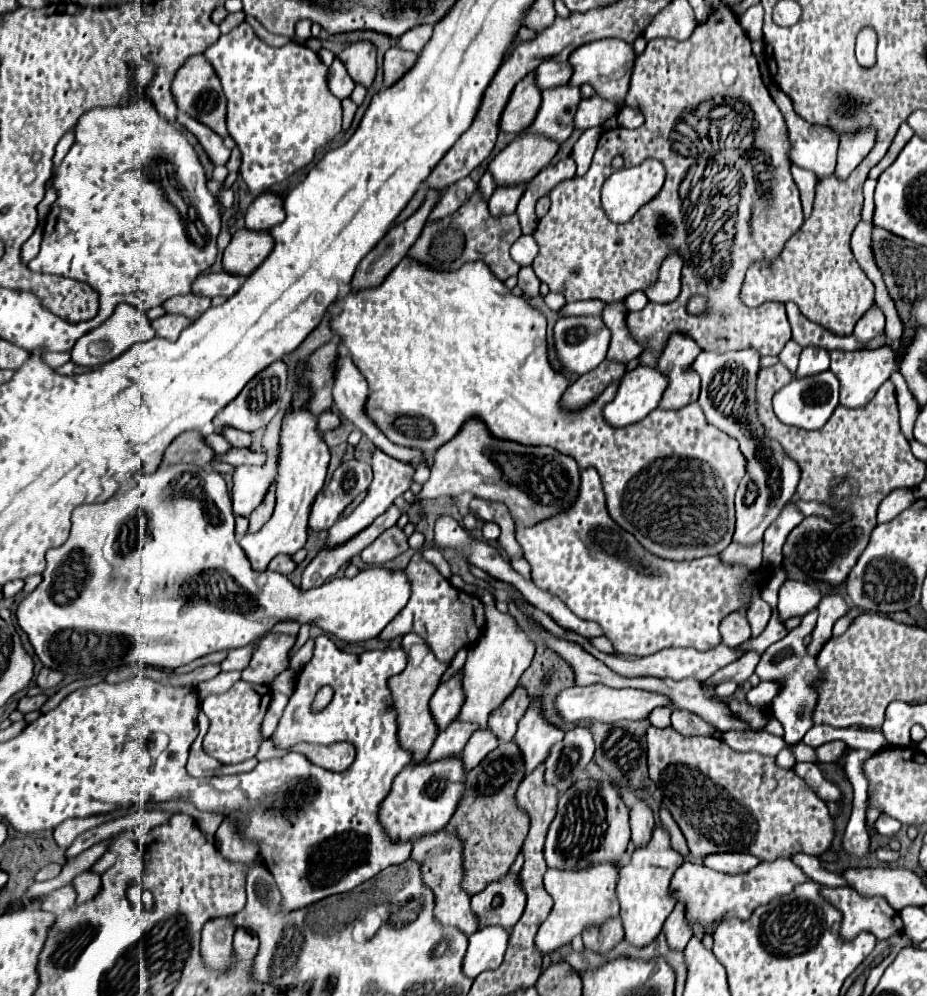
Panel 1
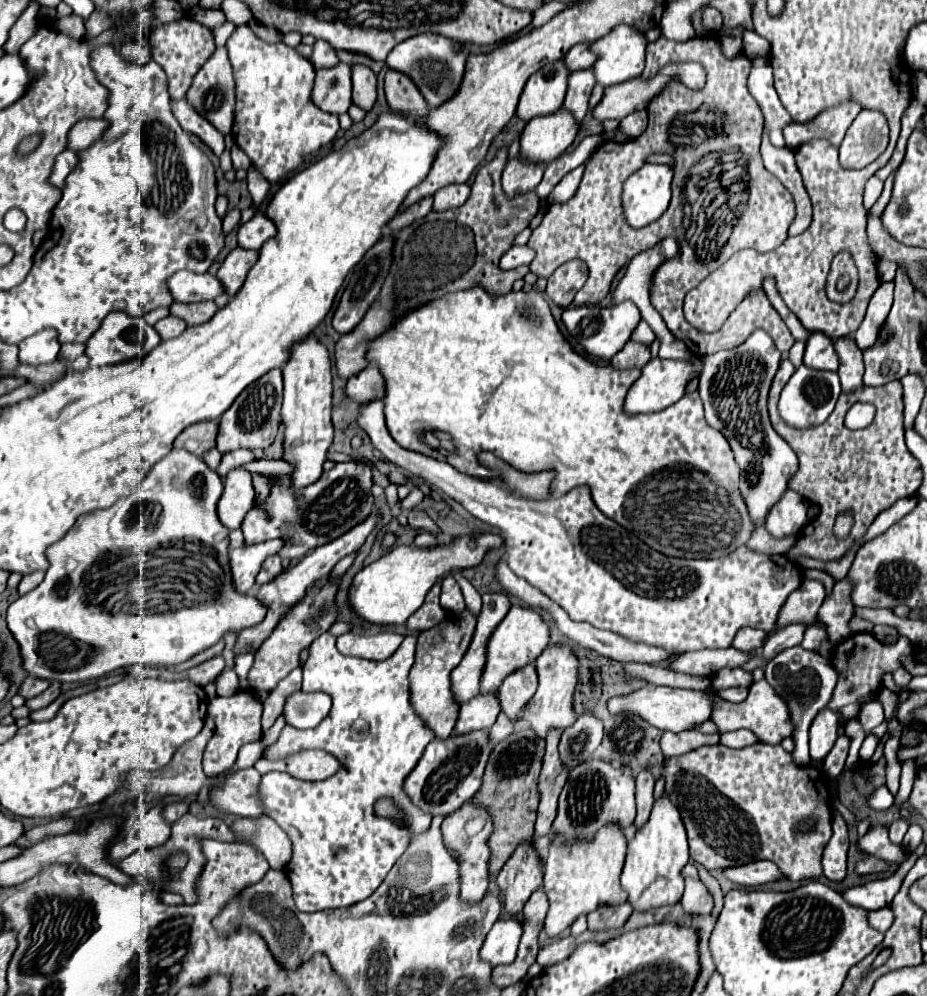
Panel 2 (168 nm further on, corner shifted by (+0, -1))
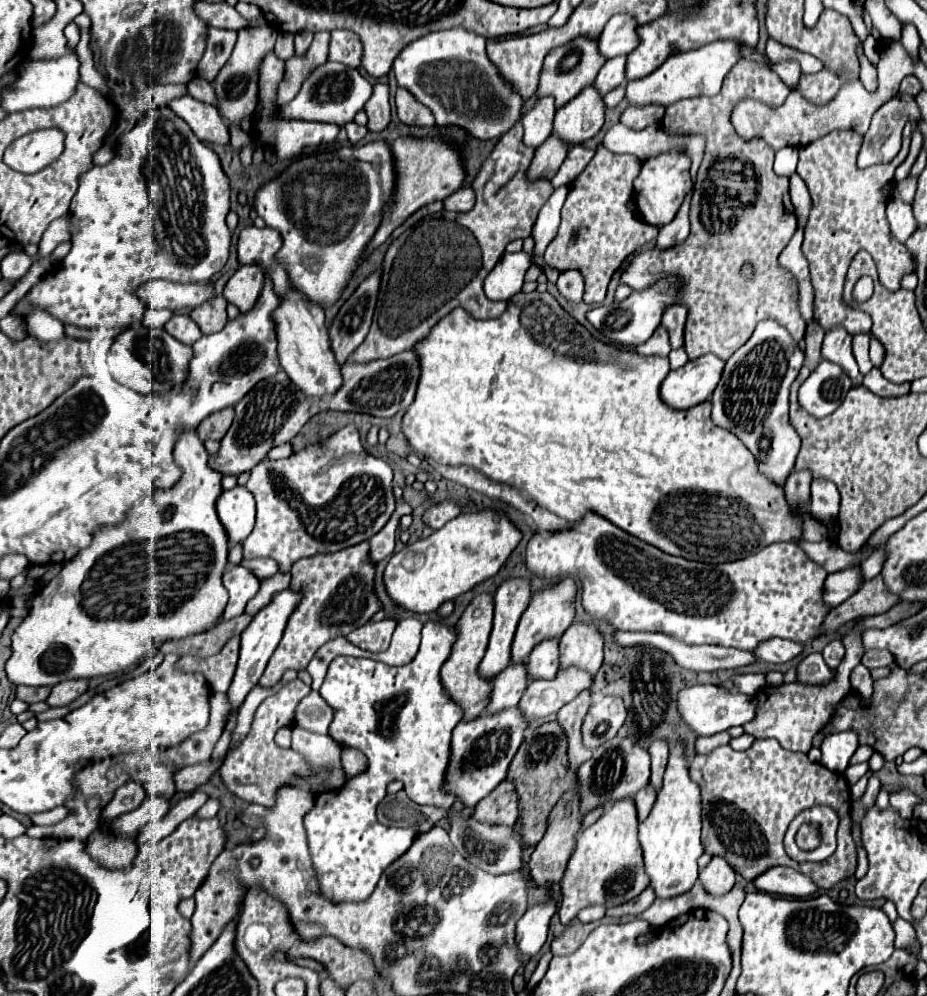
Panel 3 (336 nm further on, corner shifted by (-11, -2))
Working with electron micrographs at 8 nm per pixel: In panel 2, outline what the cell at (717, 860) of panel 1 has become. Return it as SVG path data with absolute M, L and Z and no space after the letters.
M766 860L728 868L728 870L724 870L724 876L736 884L742 884L742 886L762 886L762 884L776 882L776 880L784 878L780 874L778 866L774 866L774 862L766 862Z

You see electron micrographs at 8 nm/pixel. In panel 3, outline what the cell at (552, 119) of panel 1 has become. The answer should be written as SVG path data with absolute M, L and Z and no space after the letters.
M625 57L609 59L597 73L597 79L593 87L599 91L599 95L607 95L611 89L621 85L625 81Z

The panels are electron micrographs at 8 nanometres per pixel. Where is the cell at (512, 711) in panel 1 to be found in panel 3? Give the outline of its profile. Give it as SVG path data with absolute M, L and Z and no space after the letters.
M559 639L545 641L545 643L539 643L531 651L531 655L525 663L529 681L533 681L533 679L553 679L557 675L557 671L559 671L559 667L557 667L557 643L559 643Z

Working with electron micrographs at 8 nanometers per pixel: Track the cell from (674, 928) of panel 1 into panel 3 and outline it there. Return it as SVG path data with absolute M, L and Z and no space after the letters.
M711 859L711 863L699 871L699 881L709 895L725 895L735 885L735 873L723 859Z

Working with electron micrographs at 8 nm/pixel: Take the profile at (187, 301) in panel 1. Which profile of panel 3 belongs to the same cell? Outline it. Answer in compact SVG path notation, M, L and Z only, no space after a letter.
M223 295L209 299L209 303L203 303L201 307L195 307L189 317L199 325L199 329L209 335L209 333L217 333L221 331L221 327L225 327L227 323L227 301Z

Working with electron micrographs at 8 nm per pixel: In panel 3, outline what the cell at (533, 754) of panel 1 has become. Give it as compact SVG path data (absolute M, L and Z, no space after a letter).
M573 623L559 639L559 669L577 667L595 675L603 663L603 637L595 625Z

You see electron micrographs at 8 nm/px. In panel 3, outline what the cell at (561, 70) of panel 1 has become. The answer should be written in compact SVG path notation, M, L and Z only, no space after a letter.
M613 15L599 37L599 53L605 59L629 55L629 51L637 47L637 35L633 35L635 27L637 23L633 23L629 15Z

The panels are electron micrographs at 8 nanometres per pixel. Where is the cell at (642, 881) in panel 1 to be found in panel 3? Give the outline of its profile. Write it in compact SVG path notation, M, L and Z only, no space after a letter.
M681 743L671 749L669 765L665 771L663 787L657 793L657 801L649 817L639 823L639 843L643 847L645 873L649 887L659 899L671 899L687 893L697 881L697 859L703 855L699 841L701 835L701 797L699 787L689 779L687 763Z

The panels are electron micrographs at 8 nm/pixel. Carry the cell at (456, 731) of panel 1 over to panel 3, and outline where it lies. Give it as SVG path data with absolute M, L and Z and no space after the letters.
M517 665L517 667L507 667L505 671L501 671L501 675L497 675L493 679L493 689L491 689L491 699L489 705L485 709L487 715L495 715L503 709L515 707L523 695L527 687L527 675L525 675L525 667Z

